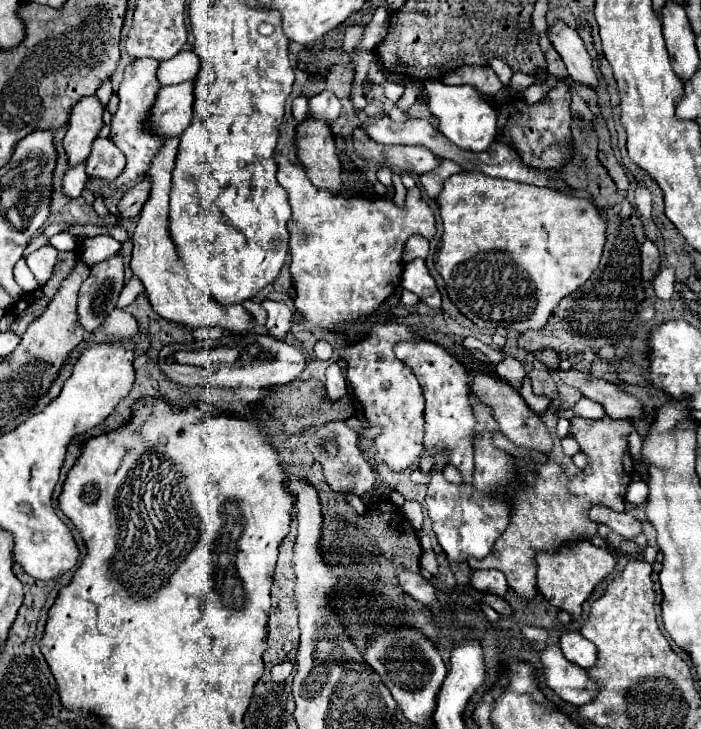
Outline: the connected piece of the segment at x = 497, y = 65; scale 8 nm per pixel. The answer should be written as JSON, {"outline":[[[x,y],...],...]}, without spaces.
{"outline":[[[492,60],[490,68],[496,72],[496,76],[500,78],[500,82],[502,82],[504,86],[510,86],[510,78],[512,78],[514,72],[512,72],[504,62],[500,62],[500,60]]]}

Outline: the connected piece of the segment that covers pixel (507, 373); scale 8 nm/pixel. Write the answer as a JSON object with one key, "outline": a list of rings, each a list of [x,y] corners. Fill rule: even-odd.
{"outline":[[[504,356],[504,360],[496,366],[496,374],[498,374],[500,378],[508,380],[508,384],[510,384],[512,388],[518,390],[522,378],[526,376],[526,370],[522,368],[522,364],[520,364],[516,358],[512,358],[512,356]]]}

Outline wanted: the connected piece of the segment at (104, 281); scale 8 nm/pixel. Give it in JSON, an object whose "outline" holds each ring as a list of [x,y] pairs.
{"outline":[[[114,256],[112,260],[92,266],[90,276],[82,282],[78,292],[78,324],[84,326],[88,334],[92,334],[104,322],[104,318],[114,310],[122,288],[124,288],[124,262],[120,256]]]}

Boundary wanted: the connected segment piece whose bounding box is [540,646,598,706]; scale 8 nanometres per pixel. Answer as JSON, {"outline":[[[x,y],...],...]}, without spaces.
{"outline":[[[546,646],[540,652],[540,662],[544,670],[544,680],[550,690],[554,690],[562,700],[582,706],[596,696],[596,684],[588,678],[586,670],[568,662],[558,646]]]}

